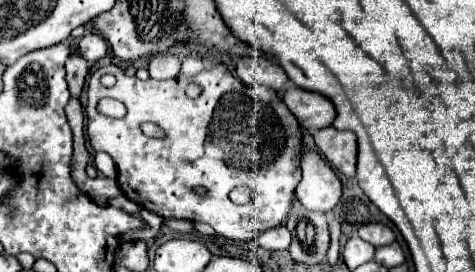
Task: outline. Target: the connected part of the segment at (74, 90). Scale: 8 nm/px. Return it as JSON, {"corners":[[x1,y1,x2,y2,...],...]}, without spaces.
{"corners":[[70,56,66,62,66,82,68,82,70,98,80,98,86,74,88,74,86,60,82,56]]}

